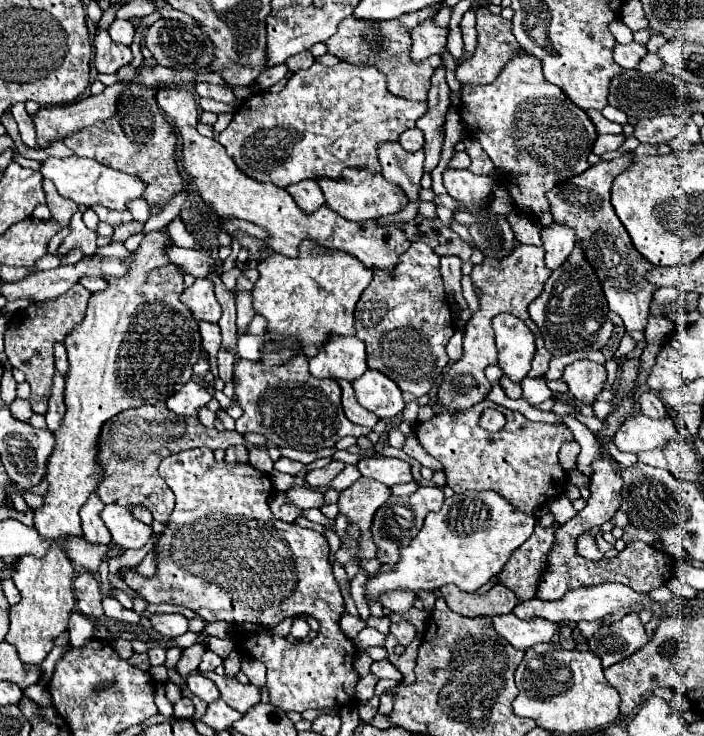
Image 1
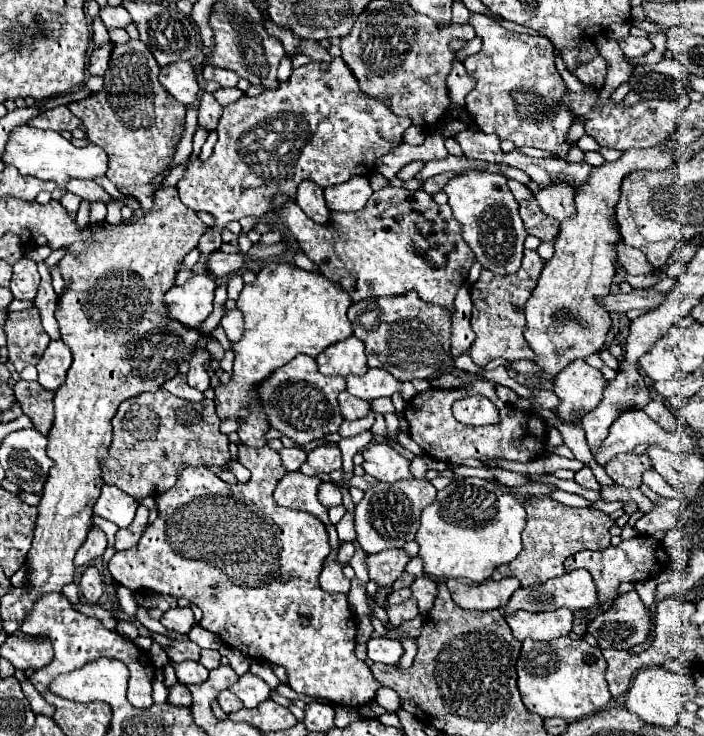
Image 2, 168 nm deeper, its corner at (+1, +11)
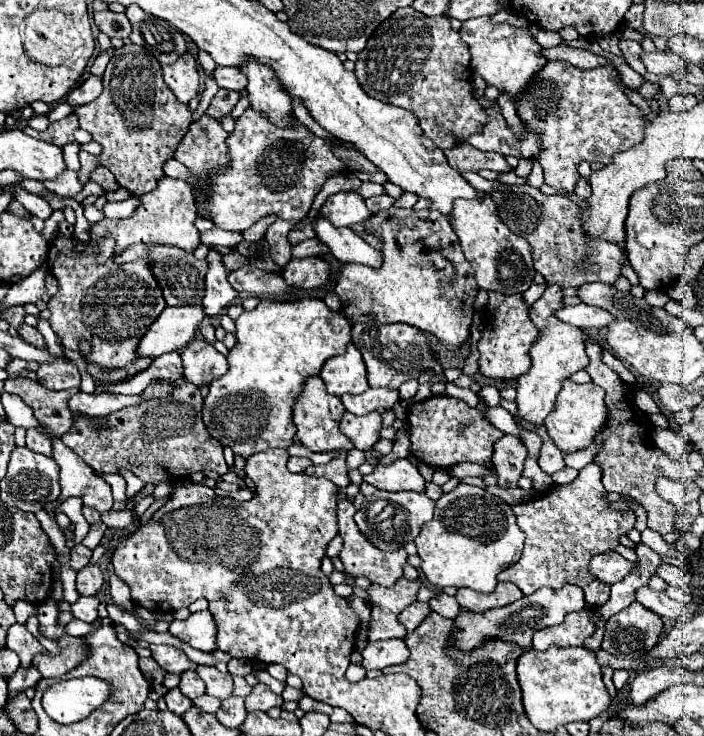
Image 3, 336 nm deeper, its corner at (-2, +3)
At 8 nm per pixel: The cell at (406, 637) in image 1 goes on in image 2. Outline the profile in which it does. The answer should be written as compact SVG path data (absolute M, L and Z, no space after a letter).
M408 598L408 600L406 600L406 602L402 602L402 604L388 606L388 608L386 608L386 612L388 612L390 622L392 622L392 624L396 624L396 626L400 626L400 624L404 624L404 622L412 620L414 616L418 616L418 604L416 604L416 600L414 600L414 598Z

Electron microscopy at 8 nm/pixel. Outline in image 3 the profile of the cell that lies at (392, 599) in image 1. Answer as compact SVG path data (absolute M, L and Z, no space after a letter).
M339 500L337 502L337 522L339 522L339 534L343 536L343 550L339 554L341 562L345 564L345 572L353 576L363 576L371 580L373 584L381 584L385 588L391 588L401 576L403 576L403 564L407 564L407 552L397 550L397 552L381 552L377 550L365 536L361 536L355 520L355 506L349 500Z

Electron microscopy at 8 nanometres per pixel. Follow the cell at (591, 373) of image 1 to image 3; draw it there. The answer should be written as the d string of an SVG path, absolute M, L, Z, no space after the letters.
M563 380L563 388L557 394L555 408L545 418L545 426L553 442L563 452L573 452L589 446L591 438L597 434L597 430L607 420L607 406L605 406L605 390L593 382L589 384L577 384L573 380Z

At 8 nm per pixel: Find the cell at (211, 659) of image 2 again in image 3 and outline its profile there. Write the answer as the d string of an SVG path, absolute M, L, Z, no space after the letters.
M203 664L197 668L197 674L199 674L201 680L205 682L207 694L217 696L217 698L221 698L221 700L225 700L225 698L231 696L231 688L233 688L231 674L223 674L223 672L219 672L215 666L203 666Z

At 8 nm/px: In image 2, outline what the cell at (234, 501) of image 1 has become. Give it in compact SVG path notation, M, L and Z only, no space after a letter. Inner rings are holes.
M238 444L238 460L242 466L246 466L250 472L252 472L252 478L248 484L226 484L222 482L214 472L210 472L206 466L188 466L184 468L178 476L178 482L174 484L174 488L166 490L162 496L156 498L156 504L158 504L158 518L146 526L140 542L136 544L136 548L130 548L130 550L122 550L122 552L116 552L112 556L112 560L108 562L108 570L112 574L112 578L116 582L120 582L122 586L130 588L132 592L136 590L152 590L156 594L170 594L174 598L188 598L190 602L198 604L204 612L202 616L202 628L216 634L224 644L232 646L232 648L238 648L242 650L244 654L248 654L250 658L256 658L256 660L266 660L266 662L274 662L278 666L284 666L286 672L288 672L288 686L294 690L294 692L300 692L300 694L308 694L308 696L322 696L322 698L328 698L332 700L334 704L342 704L342 706L350 706L350 708L358 708L358 706L364 706L364 704L370 704L374 698L376 698L376 690L382 686L374 676L372 676L372 670L354 656L354 640L356 640L356 618L350 610L350 604L346 600L344 594L328 594L320 588L318 584L318 576L322 572L322 566L324 566L324 560L326 556L330 554L330 542L328 542L328 532L326 532L326 526L316 518L312 516L310 512L300 512L300 510L290 510L290 508L282 508L274 502L274 488L278 484L278 480L288 472L284 466L282 466L282 460L280 460L280 454L268 446L262 446L262 448L248 448L244 444ZM301 618L308 618L310 624L303 626Z

